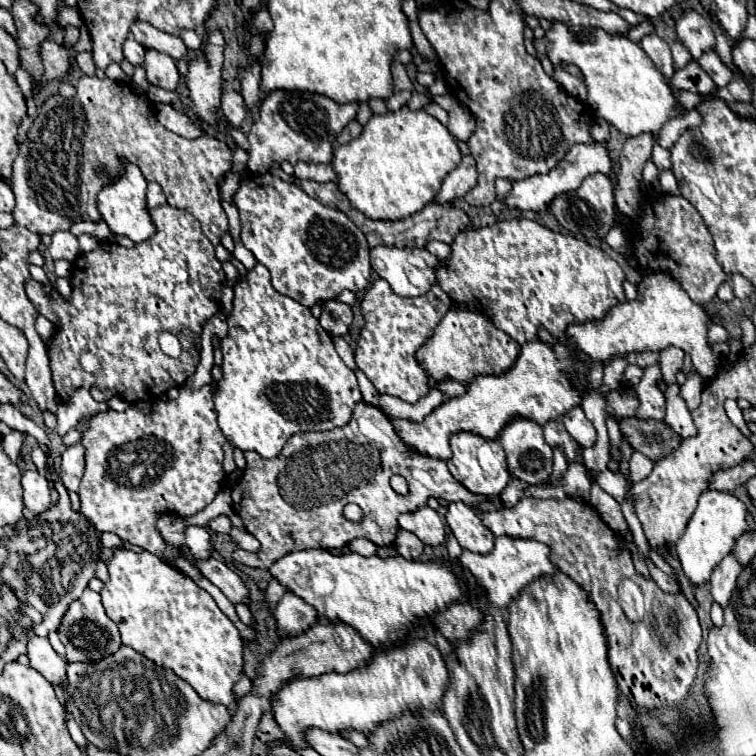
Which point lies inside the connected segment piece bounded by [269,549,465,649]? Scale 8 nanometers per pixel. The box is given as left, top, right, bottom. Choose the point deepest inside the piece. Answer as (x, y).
(379, 598)

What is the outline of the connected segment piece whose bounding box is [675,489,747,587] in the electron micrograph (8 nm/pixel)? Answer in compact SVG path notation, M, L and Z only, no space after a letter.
M709 489L701 495L697 509L687 523L687 531L675 543L675 553L677 553L677 559L681 563L683 575L689 579L689 583L693 587L699 587L699 585L709 581L713 567L719 565L719 561L725 555L731 553L731 549L735 545L735 539L741 533L747 531L745 515L747 515L745 503L741 503L737 497L733 497L729 493Z

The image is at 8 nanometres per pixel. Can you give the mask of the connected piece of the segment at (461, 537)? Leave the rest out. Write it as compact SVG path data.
M449 503L445 519L463 549L473 553L489 553L493 549L493 533L481 523L479 515L469 505Z

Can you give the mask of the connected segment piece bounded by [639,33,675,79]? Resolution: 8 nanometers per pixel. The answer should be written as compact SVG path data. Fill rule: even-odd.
M655 33L651 35L645 35L641 39L641 49L649 55L649 59L653 61L653 65L659 69L659 73L665 77L665 79L671 79L675 69L673 69L673 57L671 57L671 49L669 45L659 39Z

